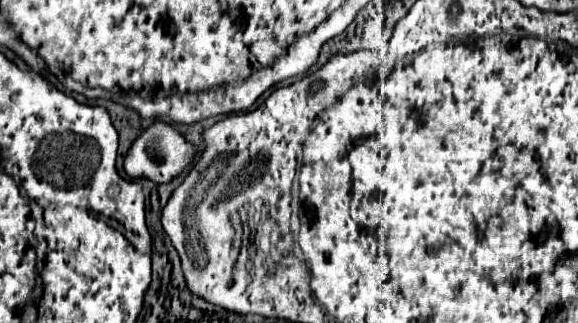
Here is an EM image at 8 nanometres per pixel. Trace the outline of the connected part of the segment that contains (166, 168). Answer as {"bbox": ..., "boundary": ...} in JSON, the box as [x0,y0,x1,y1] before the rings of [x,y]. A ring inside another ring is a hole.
{"bbox":[125,121,195,183],"boundary":[[[157,121],[155,125],[145,129],[141,133],[141,137],[129,149],[129,153],[125,157],[125,171],[131,179],[147,177],[155,183],[167,183],[173,177],[177,177],[193,161],[193,157],[195,157],[195,147],[185,143],[183,135],[179,135],[173,127]]]}

